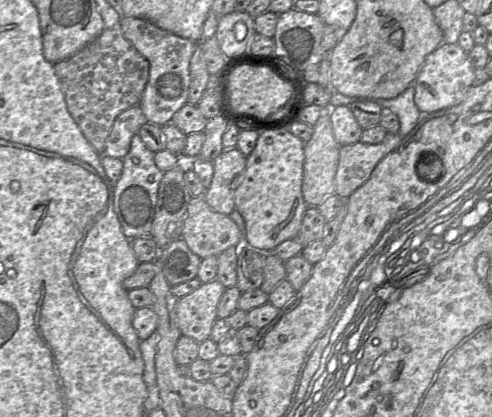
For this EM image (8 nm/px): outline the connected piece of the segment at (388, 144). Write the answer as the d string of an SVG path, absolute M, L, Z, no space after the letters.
M387 133L379 144L357 142L342 145L335 175L335 194L348 199L370 178L378 163L397 149L403 137L399 133Z

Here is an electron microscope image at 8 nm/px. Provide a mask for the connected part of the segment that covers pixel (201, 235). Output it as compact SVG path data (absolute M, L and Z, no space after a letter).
M203 197L191 198L181 239L201 259L244 245L244 233L230 216L214 211Z

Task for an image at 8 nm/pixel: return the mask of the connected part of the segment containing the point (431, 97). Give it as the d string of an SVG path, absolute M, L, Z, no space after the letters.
M442 43L430 53L414 81L414 101L422 114L431 114L462 103L474 85L475 68L458 43Z

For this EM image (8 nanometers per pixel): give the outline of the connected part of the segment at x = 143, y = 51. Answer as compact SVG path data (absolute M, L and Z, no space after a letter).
M122 16L119 23L125 38L149 62L149 78L140 103L147 123L164 126L188 101L190 60L198 42L174 35L153 23L135 17Z

